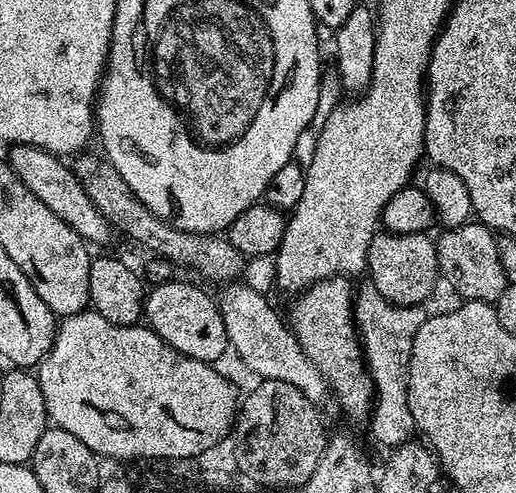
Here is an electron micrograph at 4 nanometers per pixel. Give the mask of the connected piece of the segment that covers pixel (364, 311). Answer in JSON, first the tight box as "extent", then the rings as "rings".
{"extent":[354,280,428,449],"rings":[[[369,280],[357,286],[354,295],[354,318],[365,351],[365,364],[374,386],[373,413],[368,425],[376,442],[395,449],[409,442],[415,434],[413,414],[408,405],[408,371],[414,339],[428,313],[422,305],[400,306],[380,294]]]}

